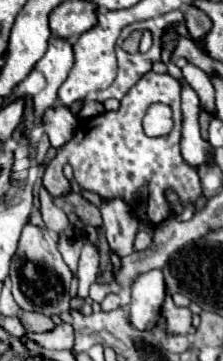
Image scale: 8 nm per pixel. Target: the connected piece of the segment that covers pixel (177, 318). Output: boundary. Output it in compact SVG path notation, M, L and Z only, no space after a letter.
M171 296L165 298L165 304L163 304L163 312L161 316L165 318L165 324L167 324L167 334L193 334L195 328L191 324L191 310L189 308L179 308L173 304Z

